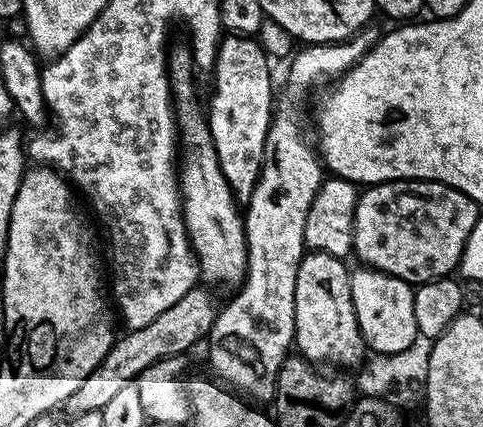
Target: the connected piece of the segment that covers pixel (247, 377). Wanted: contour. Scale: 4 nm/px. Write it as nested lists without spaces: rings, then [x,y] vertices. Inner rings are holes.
[[[369,25],[343,43],[301,46],[290,59],[288,92],[281,103],[279,100],[275,104],[272,124],[268,126],[260,180],[243,212],[248,273],[240,293],[217,310],[212,330],[206,336],[208,363],[216,370],[215,378],[225,379],[229,388],[237,387],[232,389],[241,396],[257,399],[252,400],[257,404],[275,400],[276,379],[296,341],[294,284],[298,282],[298,265],[306,254],[306,213],[310,213],[310,201],[314,201],[326,178],[317,148],[310,139],[308,144],[304,136],[304,102],[311,87],[343,75],[376,46],[378,31],[374,28]]]

